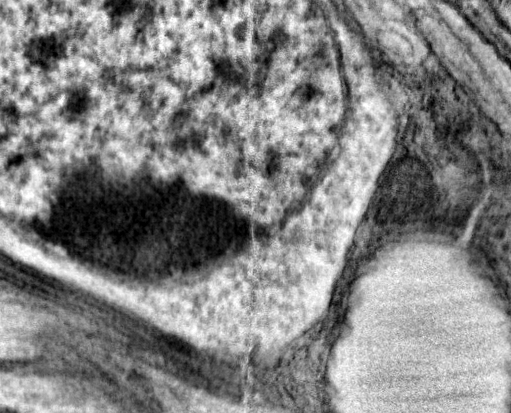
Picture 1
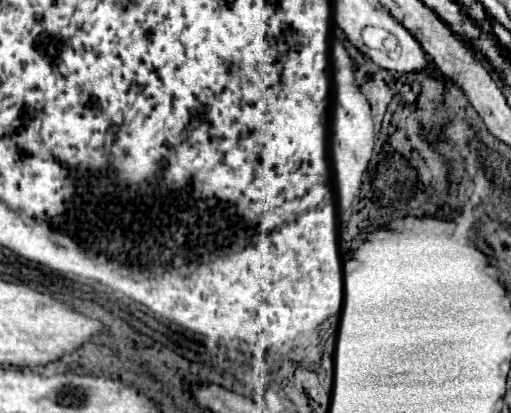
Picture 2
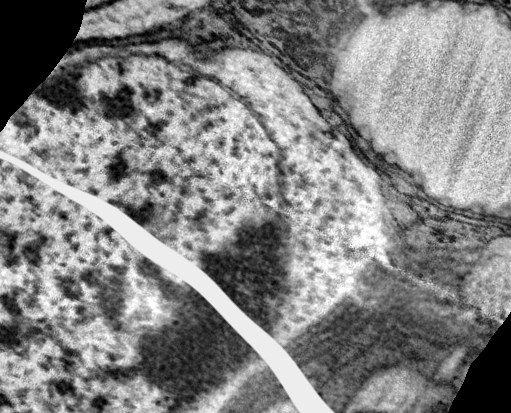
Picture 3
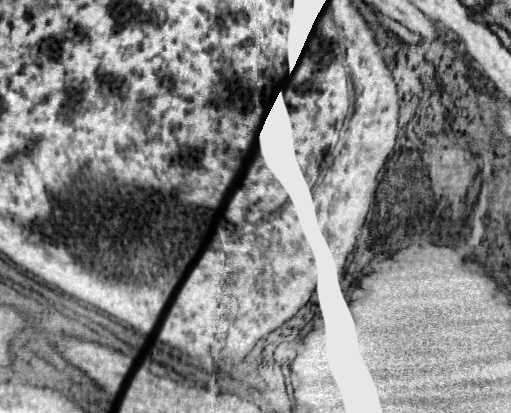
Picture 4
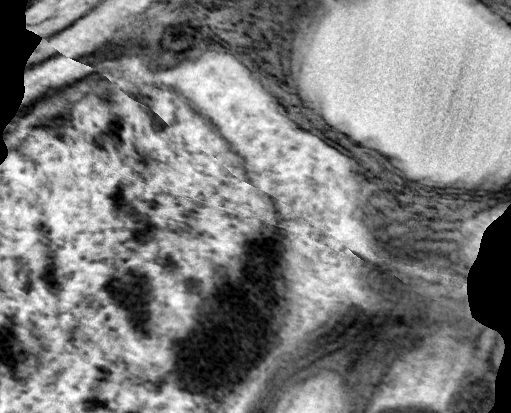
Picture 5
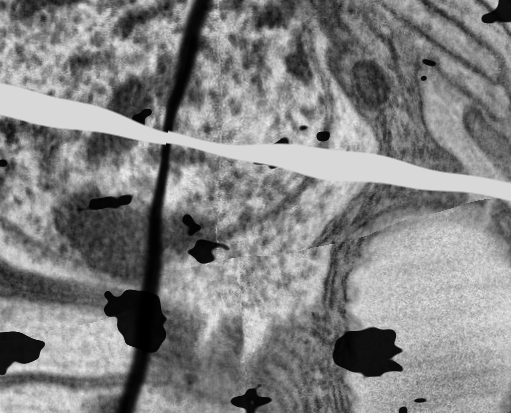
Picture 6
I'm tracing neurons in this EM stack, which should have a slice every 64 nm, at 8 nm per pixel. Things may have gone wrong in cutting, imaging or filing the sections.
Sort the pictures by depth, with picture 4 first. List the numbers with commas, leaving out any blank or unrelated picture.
4, 1, 2, 3, 5, 6

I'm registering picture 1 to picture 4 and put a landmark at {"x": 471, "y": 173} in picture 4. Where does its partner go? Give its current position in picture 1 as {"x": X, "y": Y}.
{"x": 470, "y": 183}

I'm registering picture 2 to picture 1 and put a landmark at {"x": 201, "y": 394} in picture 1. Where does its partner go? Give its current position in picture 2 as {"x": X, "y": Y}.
{"x": 214, "y": 389}

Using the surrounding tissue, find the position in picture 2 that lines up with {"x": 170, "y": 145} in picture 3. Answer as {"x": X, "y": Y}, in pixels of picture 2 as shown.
{"x": 280, "y": 103}

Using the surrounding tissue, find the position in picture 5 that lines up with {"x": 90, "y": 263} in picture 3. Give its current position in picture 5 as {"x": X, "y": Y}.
{"x": 109, "y": 274}

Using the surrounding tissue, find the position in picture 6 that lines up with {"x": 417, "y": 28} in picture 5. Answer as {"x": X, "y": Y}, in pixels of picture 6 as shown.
{"x": 482, "y": 319}

